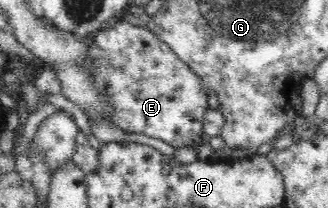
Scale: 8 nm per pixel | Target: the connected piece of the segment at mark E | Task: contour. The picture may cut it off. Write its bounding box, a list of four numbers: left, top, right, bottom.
[81,18,209,149]

